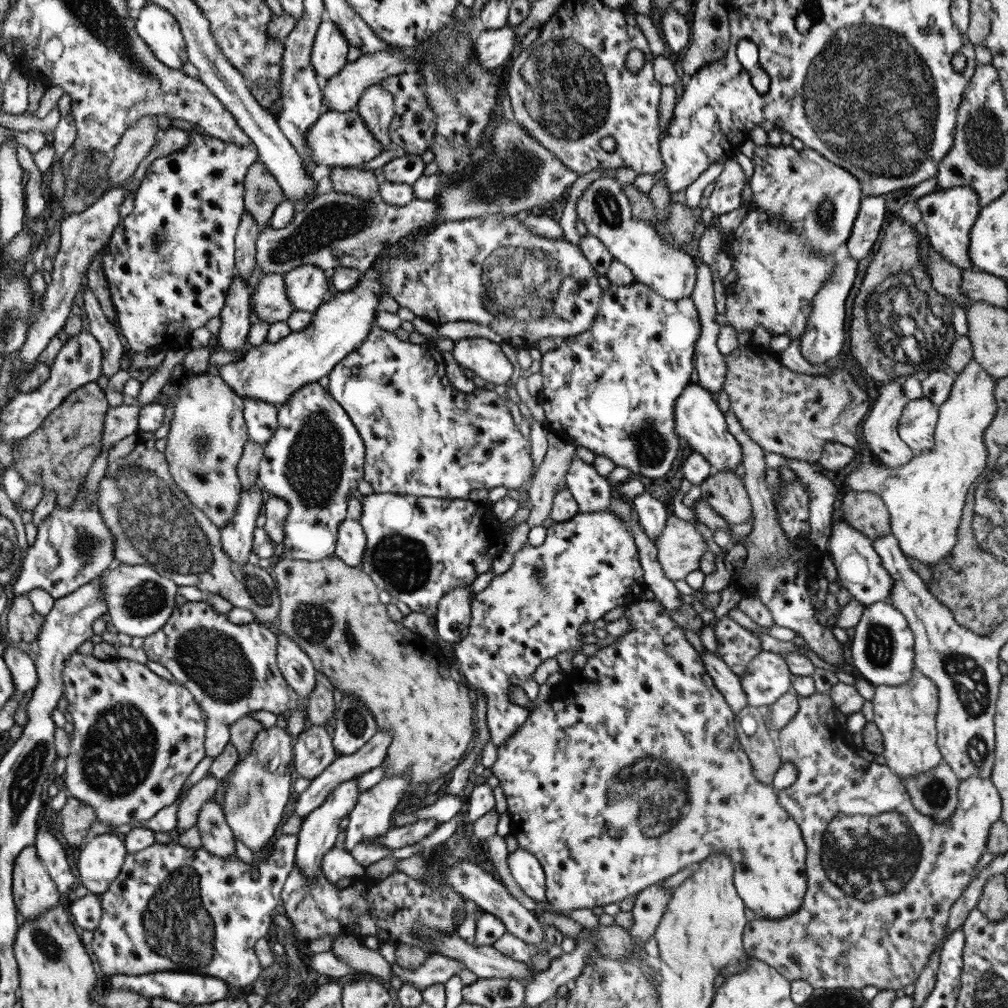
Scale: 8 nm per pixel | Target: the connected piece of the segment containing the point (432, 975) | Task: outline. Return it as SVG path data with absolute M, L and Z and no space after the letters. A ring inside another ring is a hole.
M428 955L426 961L416 969L404 969L398 963L391 964L391 974L400 977L402 982L414 984L418 990L423 991L432 984L445 984L455 974L466 968L460 960L440 955Z

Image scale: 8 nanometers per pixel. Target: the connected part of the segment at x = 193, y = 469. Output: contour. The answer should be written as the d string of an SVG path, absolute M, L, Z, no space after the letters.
M206 372L190 376L188 382L184 382L170 396L169 401L172 401L174 406L172 406L172 415L167 417L170 422L170 430L167 432L166 448L163 451L166 453L170 474L174 477L176 485L186 493L190 502L202 510L210 521L221 530L234 518L243 490L237 473L244 445L249 440L248 428L243 415L243 400L235 390L232 390L232 386L224 382L220 375Z

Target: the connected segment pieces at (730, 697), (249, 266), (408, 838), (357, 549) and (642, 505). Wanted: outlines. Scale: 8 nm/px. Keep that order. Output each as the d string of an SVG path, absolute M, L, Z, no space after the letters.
M706 650L700 653L705 663L708 675L714 679L714 685L724 695L725 701L730 705L732 712L740 712L742 708L748 706L746 693L742 691L740 677L734 673L719 656Z
M245 212L235 234L235 268L236 274L244 280L252 276L256 268L256 241L258 240L258 223L252 214Z
M434 818L418 820L400 827L392 826L382 835L364 837L362 842L368 840L368 842L374 842L374 844L380 844L380 846L386 846L386 848L402 848L412 845L420 841L420 839L424 839L424 837L428 837L438 825L440 825L440 822L434 820Z
M346 518L337 531L335 556L350 567L361 567L367 539L358 521Z
M648 490L638 494L631 501L638 516L638 523L644 528L648 539L654 543L666 527L666 518L670 515L670 504L655 499Z

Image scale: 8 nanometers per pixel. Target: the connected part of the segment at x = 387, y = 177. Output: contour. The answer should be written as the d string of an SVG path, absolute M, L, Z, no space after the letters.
M404 154L391 159L384 167L380 180L388 183L414 185L423 176L423 168L426 164L420 156Z

